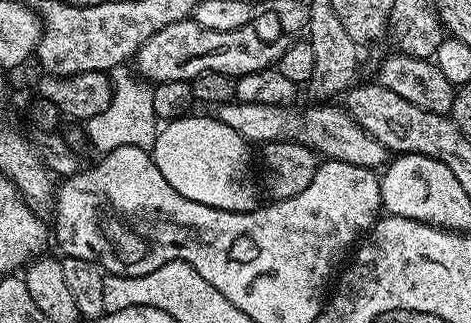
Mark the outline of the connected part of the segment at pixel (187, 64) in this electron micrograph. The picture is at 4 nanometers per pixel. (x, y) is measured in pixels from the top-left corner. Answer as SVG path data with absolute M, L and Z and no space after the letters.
M192 19L177 21L152 35L138 48L139 78L150 83L159 81L193 81L196 75L204 75L208 71L223 73L235 79L273 69L277 66L280 55L284 55L287 42L278 40L265 42L256 35L253 27L236 31L208 31L208 27L200 27Z

